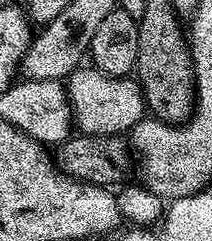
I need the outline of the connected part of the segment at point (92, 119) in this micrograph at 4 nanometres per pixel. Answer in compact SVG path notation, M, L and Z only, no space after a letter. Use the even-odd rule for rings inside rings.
M78 67L66 78L65 88L71 104L73 125L80 134L88 137L127 135L137 122L144 120L143 89L138 80L130 76L108 77L97 68Z

